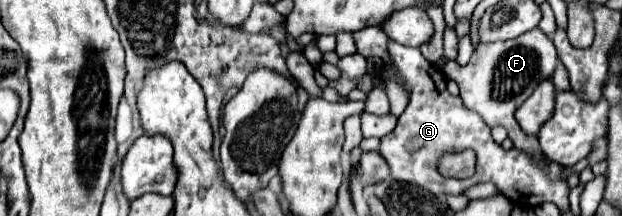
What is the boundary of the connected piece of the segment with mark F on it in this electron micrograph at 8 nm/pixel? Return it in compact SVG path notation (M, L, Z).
M535 27L529 33L523 33L515 39L481 45L475 49L471 61L465 67L461 67L455 61L449 61L443 67L443 71L449 79L453 79L459 85L461 99L467 109L479 113L489 127L495 127L495 125L505 127L513 145L523 153L527 153L539 169L547 171L549 161L541 155L537 137L523 135L523 131L519 129L519 123L515 121L515 109L535 91L535 87L543 79L553 75L555 61L557 61L557 51L553 41L541 29Z

